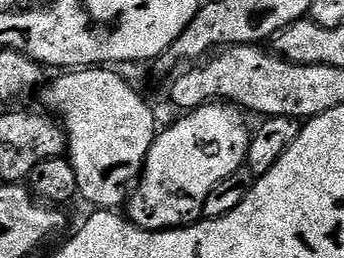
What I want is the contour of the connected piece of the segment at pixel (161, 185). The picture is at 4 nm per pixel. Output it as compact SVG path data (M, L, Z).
M210 103L181 115L174 125L158 132L147 153L145 167L137 179L135 188L127 198L127 219L135 227L148 233L162 233L165 229L183 229L186 225L202 220L207 195L219 187L231 175L242 172L249 150L250 126L245 126L246 114L236 105Z

